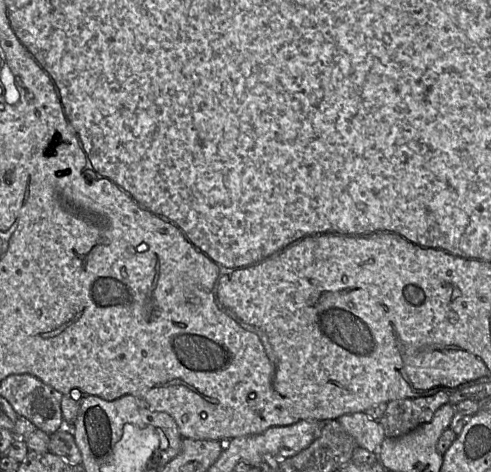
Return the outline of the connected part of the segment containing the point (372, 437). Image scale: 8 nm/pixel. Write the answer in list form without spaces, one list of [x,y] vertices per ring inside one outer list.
[[[364,412],[346,414],[338,421],[356,441],[359,447],[377,452],[386,438],[384,428],[379,421],[371,419]]]

